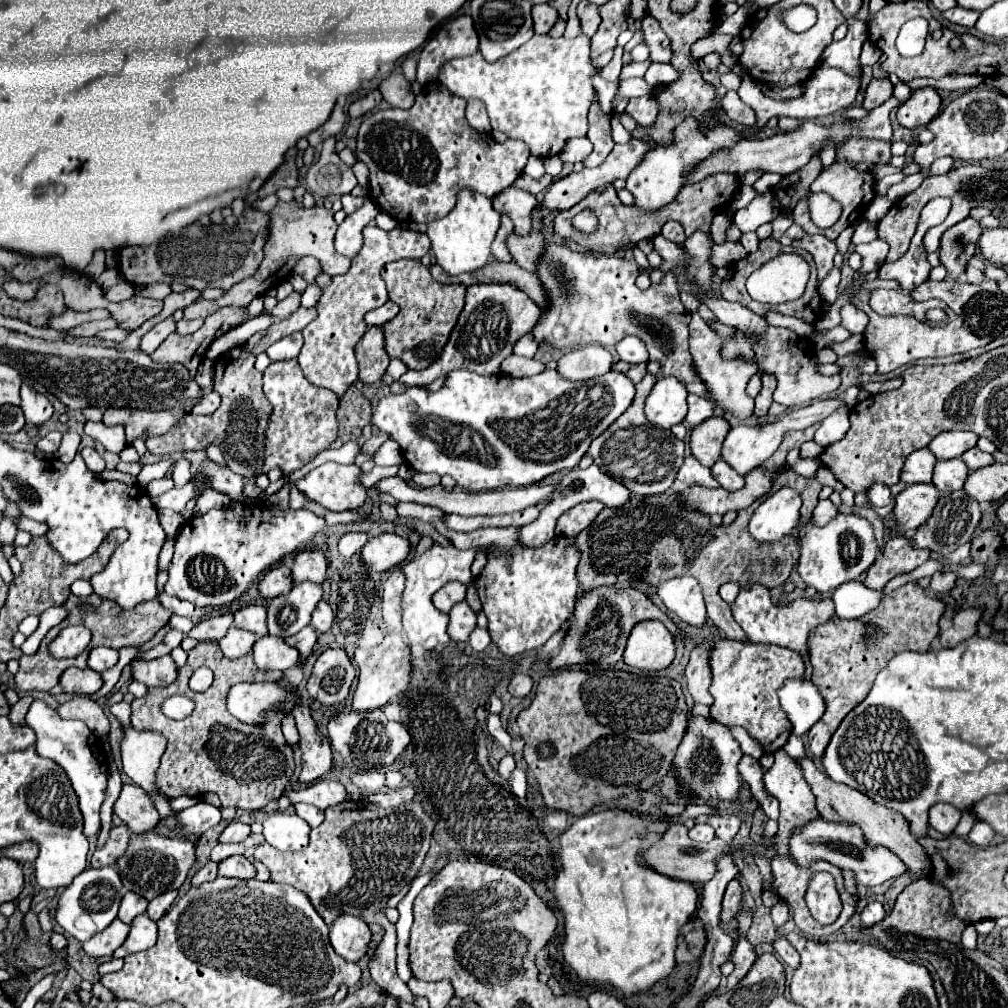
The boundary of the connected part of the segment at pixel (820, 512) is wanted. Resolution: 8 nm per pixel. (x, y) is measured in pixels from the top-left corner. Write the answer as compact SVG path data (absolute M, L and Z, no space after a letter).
M820 499L813 511L812 521L814 525L826 525L836 516L836 507L830 499Z

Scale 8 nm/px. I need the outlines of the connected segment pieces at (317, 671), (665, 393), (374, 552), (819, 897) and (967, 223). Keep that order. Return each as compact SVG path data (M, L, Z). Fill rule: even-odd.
M326 649L314 663L306 683L308 695L320 705L336 705L348 697L354 681L354 667L342 649Z
M660 377L646 399L646 419L662 429L678 425L686 417L686 387L676 377Z
M382 533L372 537L362 547L362 561L370 571L388 571L402 565L410 555L410 543L406 537Z
M814 873L806 891L806 903L812 917L820 923L834 923L842 911L838 891L830 873Z
M966 217L964 221L956 223L942 235L940 245L940 263L948 269L948 275L958 279L964 275L968 261L976 253L976 243L982 233L982 227L976 219Z

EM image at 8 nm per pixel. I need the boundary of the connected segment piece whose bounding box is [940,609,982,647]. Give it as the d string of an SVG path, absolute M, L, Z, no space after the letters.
M980 609L958 611L954 615L954 625L948 631L940 633L942 647L956 647L962 641L966 641L968 637L974 637L976 635L976 623L978 623L980 617L982 617Z

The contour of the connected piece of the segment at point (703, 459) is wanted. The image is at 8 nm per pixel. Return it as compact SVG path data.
M710 417L698 427L694 427L690 437L690 449L692 455L706 467L712 467L714 461L720 457L722 441L726 439L730 431L730 423L724 417Z

